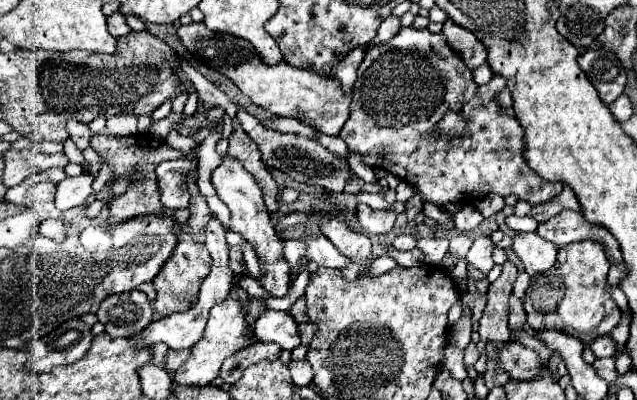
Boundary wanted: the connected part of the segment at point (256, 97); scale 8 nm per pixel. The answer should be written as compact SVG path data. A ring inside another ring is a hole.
M188 23L178 27L178 39L186 47L186 51L190 51L200 63L232 79L234 85L252 99L252 103L270 111L272 115L296 117L300 111L308 123L316 125L322 133L328 135L338 135L342 125L348 121L350 97L344 97L340 85L336 85L336 81L328 77L320 77L312 71L298 69L288 63L264 65L256 57L256 51L252 49L252 45L248 45L248 41L240 41L238 37L234 39L232 35L212 33L202 23Z

